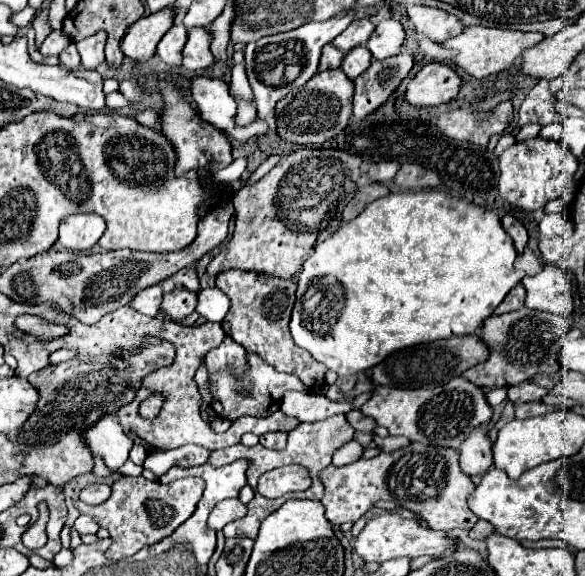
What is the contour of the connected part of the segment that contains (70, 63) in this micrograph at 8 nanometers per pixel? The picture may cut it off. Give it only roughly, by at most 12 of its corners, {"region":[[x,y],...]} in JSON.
{"region":[[74,43],[60,53],[62,67],[78,69],[80,55]]}

